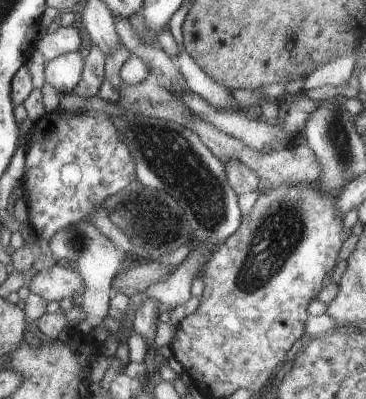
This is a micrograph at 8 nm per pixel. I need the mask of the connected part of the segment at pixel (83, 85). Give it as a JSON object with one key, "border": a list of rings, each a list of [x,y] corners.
{"border":[[[95,45],[84,58],[84,67],[79,83],[72,91],[81,97],[95,97],[99,93],[99,87],[104,81],[104,67],[106,55]]]}

